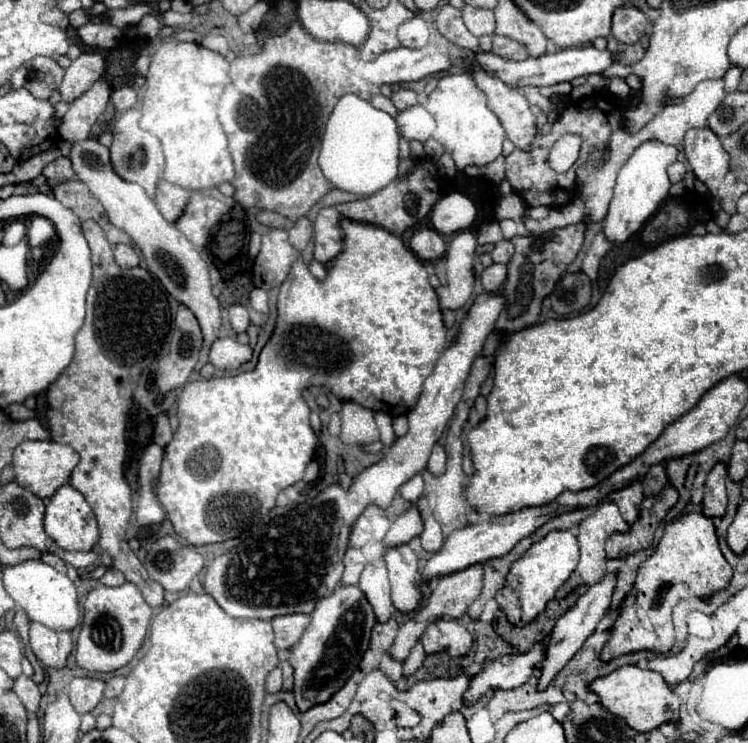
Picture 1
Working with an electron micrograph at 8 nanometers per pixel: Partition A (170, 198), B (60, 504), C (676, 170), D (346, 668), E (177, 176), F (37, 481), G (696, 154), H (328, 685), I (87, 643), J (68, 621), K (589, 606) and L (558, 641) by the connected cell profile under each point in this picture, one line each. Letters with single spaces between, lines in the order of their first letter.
A
B
C
D H
E
F
G
I
J
K L

